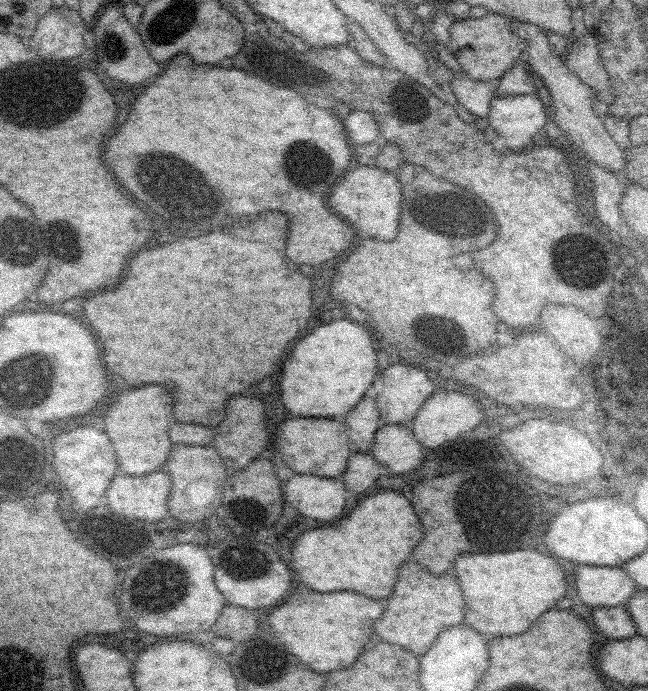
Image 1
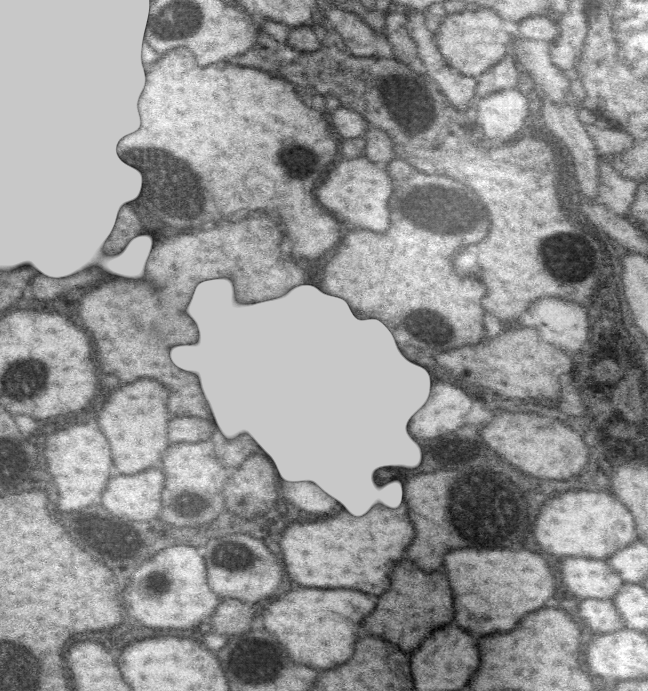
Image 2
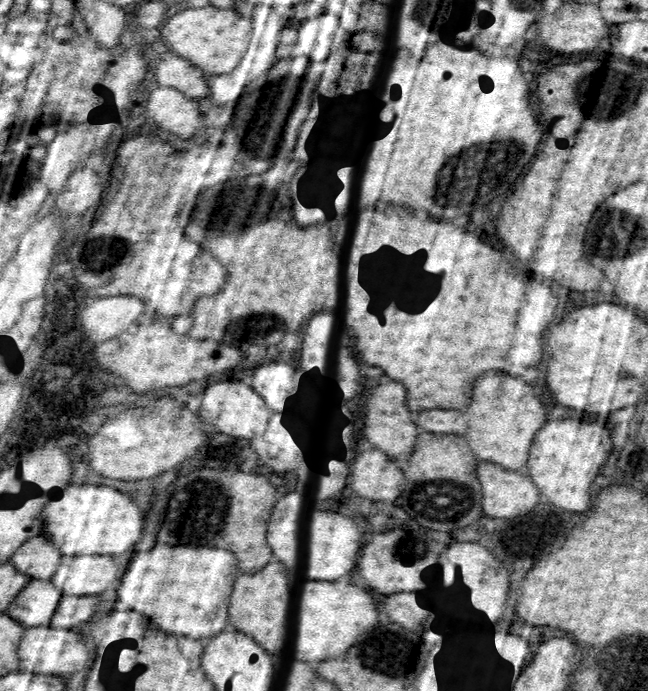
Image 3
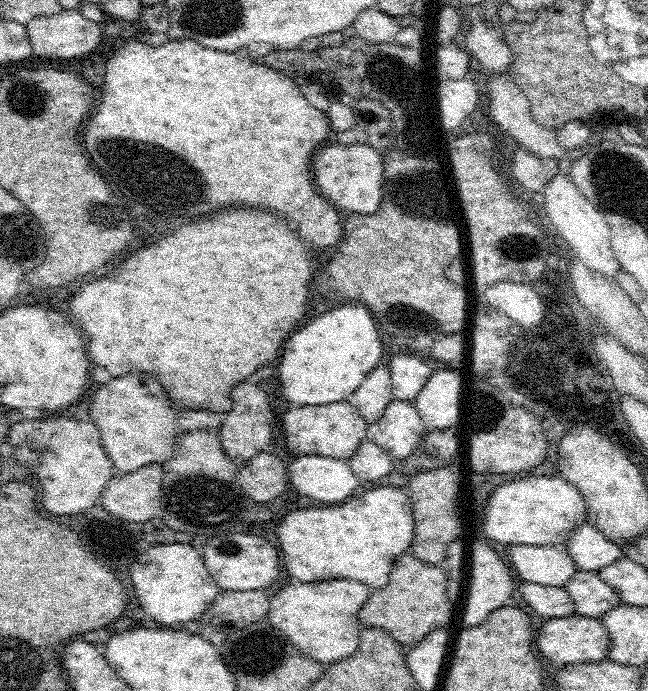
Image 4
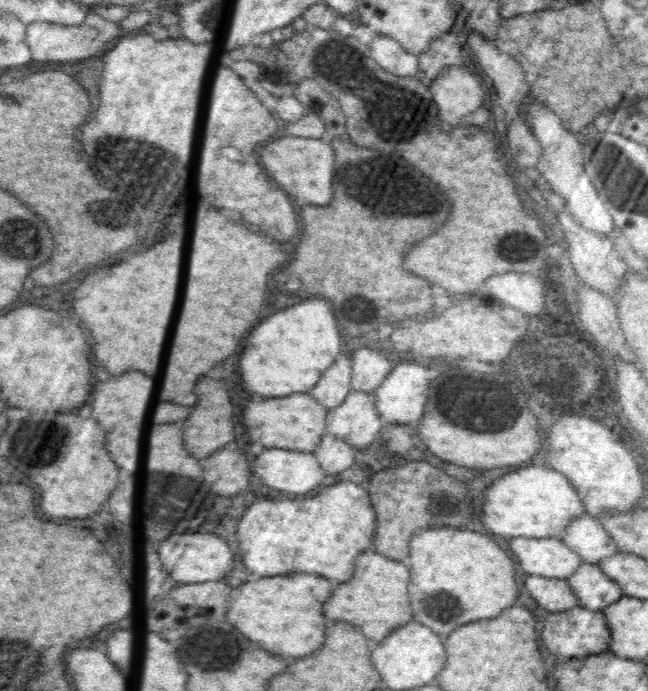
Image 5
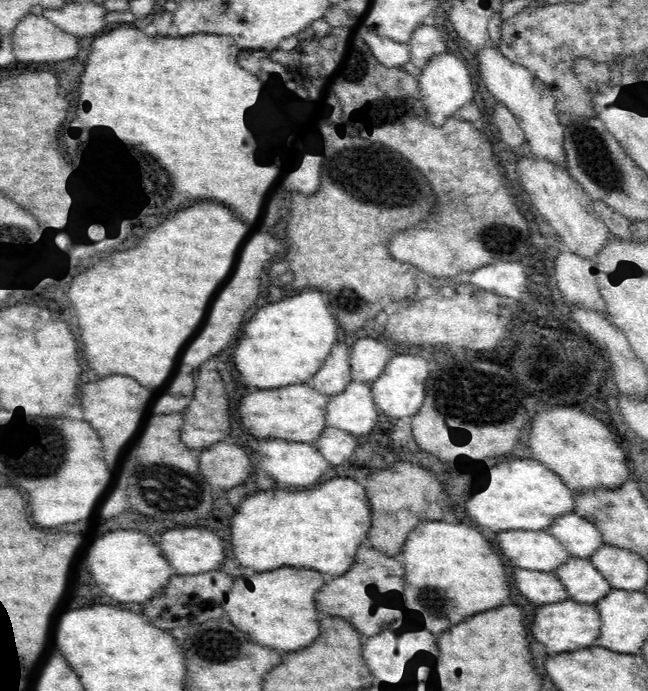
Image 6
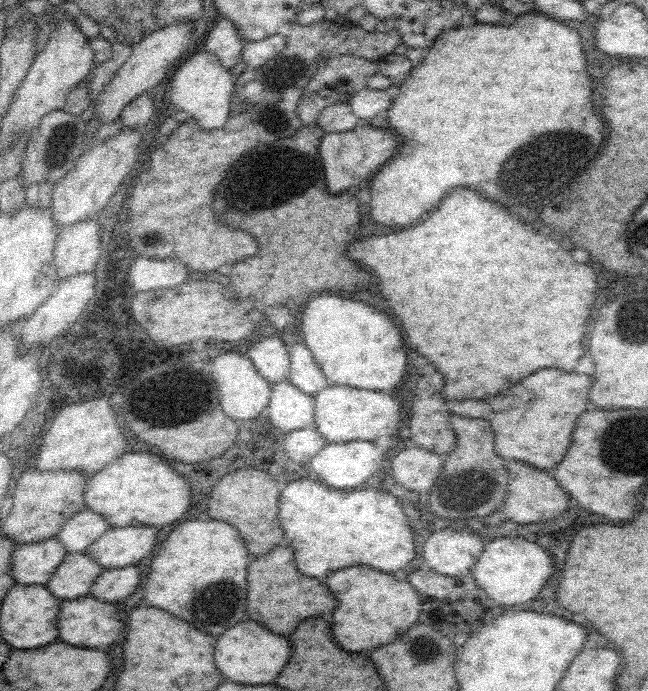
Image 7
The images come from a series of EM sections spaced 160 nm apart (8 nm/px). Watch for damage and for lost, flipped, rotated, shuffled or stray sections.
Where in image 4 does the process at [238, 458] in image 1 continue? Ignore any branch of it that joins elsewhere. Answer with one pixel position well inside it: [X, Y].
[248, 432]

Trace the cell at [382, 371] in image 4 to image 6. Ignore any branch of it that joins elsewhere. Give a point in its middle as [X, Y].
[331, 379]

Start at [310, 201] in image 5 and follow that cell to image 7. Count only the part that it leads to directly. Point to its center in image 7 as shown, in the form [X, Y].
[348, 158]

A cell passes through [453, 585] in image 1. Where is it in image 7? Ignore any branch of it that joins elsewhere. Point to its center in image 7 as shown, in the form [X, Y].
[278, 597]

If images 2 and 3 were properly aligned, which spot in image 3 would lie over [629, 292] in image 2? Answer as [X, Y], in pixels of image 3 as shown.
[27, 294]

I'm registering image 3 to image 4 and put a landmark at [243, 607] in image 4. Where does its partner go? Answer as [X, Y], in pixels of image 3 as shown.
[410, 605]

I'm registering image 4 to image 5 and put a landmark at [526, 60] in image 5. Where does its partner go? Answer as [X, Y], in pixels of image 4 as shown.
[513, 61]

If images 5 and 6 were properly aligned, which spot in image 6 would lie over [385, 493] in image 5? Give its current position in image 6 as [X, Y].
[389, 491]

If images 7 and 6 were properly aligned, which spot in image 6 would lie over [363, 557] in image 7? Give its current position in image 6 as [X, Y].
[275, 553]

